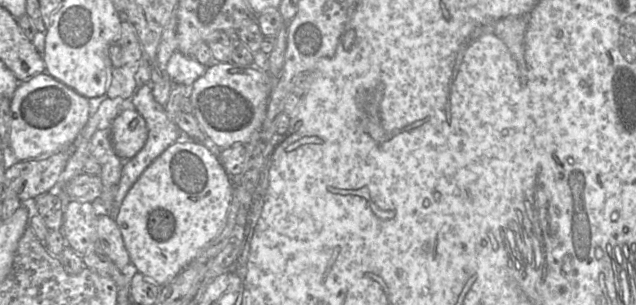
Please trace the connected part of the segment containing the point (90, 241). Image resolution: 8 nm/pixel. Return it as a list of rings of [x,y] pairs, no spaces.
[[[71,201],[63,215],[61,234],[80,255],[95,252],[97,213],[92,203]]]

